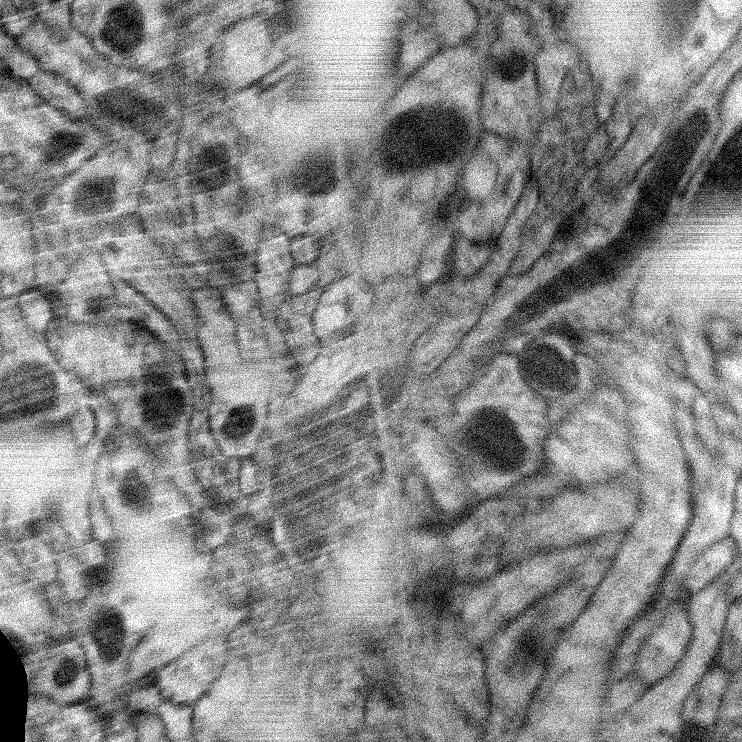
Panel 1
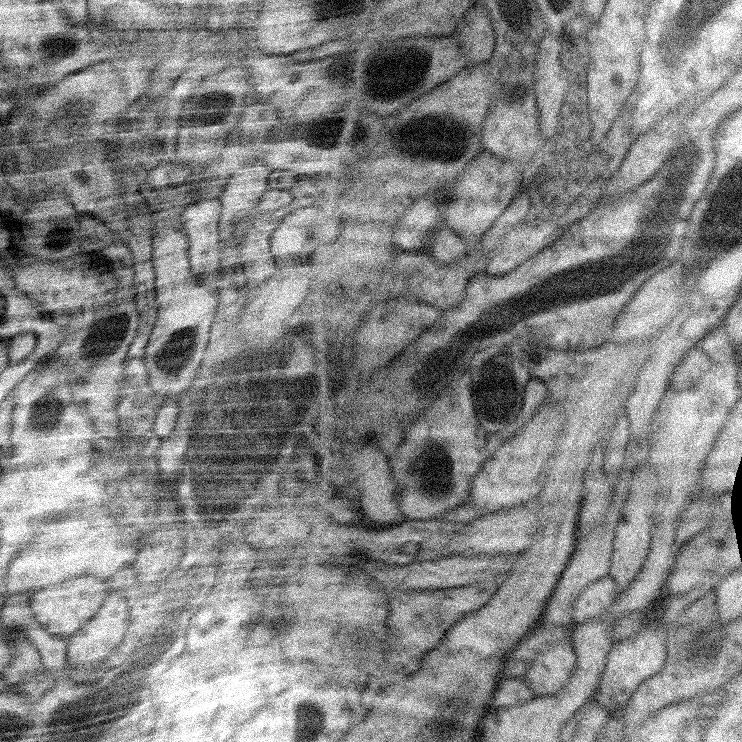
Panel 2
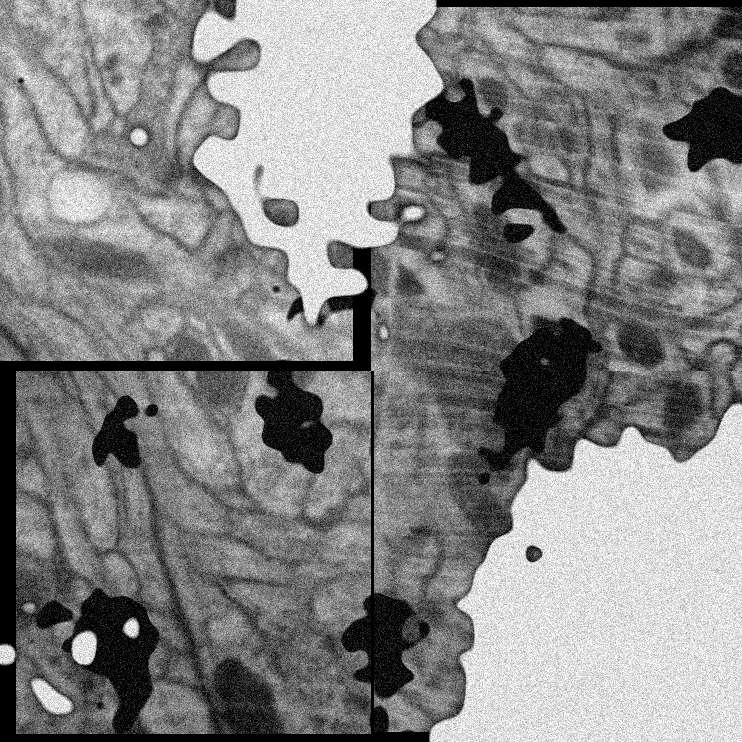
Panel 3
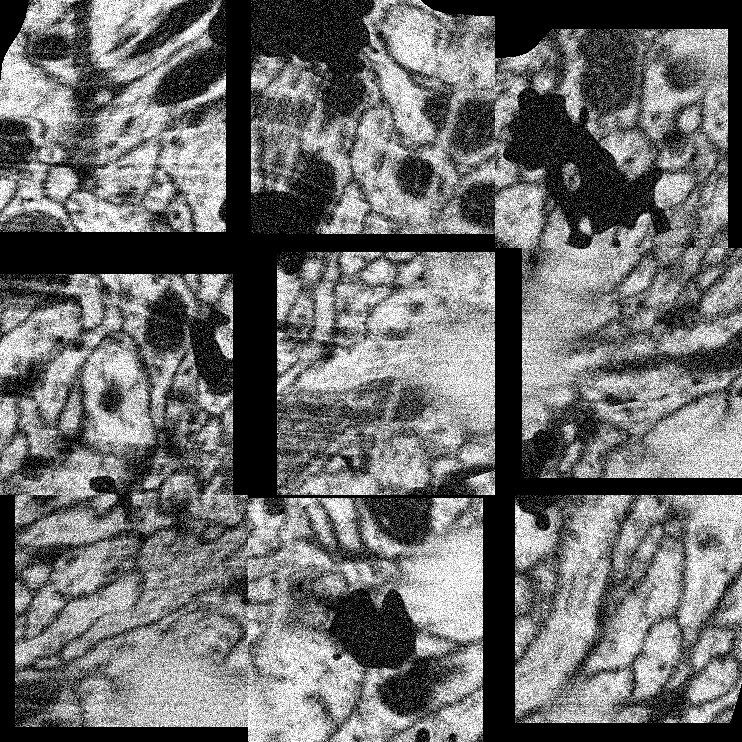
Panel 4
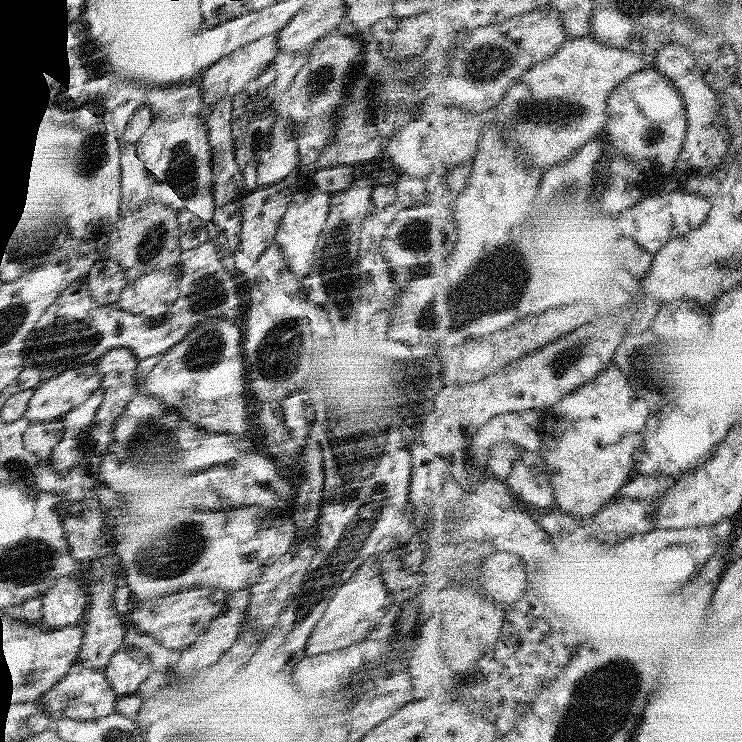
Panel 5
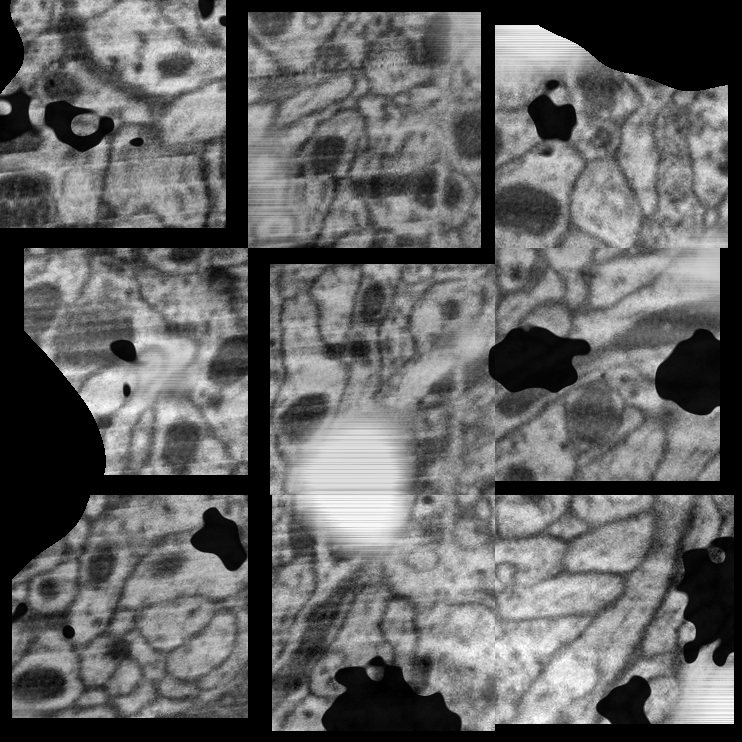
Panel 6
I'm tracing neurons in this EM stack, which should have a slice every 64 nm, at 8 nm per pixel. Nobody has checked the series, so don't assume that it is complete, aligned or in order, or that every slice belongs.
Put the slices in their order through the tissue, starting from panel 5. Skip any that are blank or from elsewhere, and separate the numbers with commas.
5, 3, 6, 2, 1, 4

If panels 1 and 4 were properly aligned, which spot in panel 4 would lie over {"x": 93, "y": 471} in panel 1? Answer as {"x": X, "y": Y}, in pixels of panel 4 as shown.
{"x": 87, "y": 358}

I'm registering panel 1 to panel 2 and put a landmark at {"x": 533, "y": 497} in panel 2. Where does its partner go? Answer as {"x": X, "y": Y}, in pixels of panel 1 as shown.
{"x": 632, "y": 465}

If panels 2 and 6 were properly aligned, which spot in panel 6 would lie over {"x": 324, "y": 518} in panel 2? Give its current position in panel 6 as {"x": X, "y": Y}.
{"x": 451, "y": 544}

